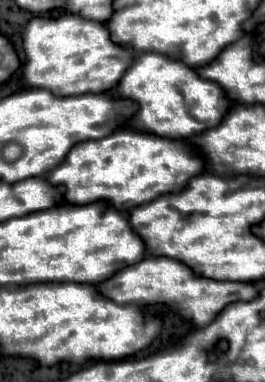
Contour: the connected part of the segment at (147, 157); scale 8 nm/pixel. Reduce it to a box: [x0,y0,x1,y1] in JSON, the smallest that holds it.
[45,128,205,212]

